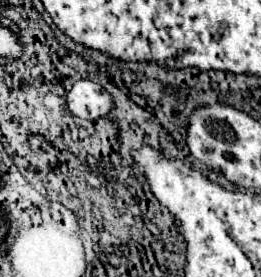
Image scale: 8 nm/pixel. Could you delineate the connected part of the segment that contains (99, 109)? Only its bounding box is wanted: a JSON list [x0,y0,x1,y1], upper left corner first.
[67,80,115,120]

